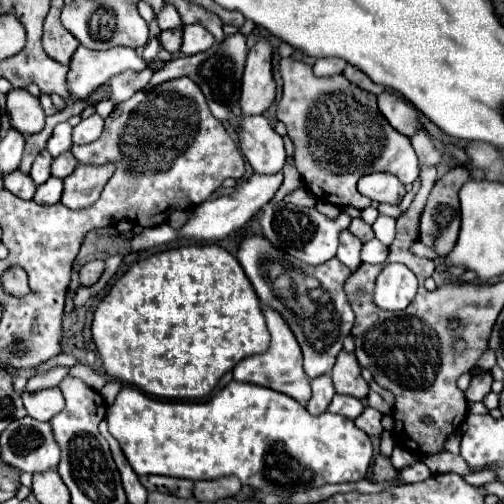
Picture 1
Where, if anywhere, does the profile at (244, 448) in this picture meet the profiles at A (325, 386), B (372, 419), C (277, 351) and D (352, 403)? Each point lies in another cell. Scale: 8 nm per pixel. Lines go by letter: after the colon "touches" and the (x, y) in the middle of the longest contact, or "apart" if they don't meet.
A: touches (314, 414)
B: touches (361, 429)
C: touches (271, 389)
D: touches (340, 415)

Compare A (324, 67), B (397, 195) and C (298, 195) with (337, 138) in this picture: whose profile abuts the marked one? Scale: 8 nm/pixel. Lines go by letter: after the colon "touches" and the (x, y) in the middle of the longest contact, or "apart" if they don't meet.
A: touches (323, 76)
B: touches (385, 172)
C: touches (311, 192)

